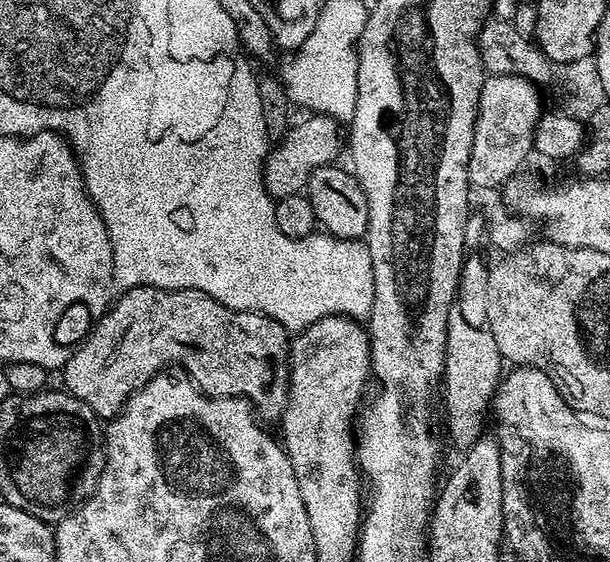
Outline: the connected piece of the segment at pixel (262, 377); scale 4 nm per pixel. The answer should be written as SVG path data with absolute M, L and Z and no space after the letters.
M139 285L123 290L119 296L93 324L96 326L89 331L88 338L72 349L70 359L62 367L63 388L89 405L97 417L116 417L129 395L142 388L151 377L165 367L179 367L208 397L243 397L245 401L252 402L255 412L265 422L279 422L288 402L290 352L290 333L282 323L261 313L231 309L210 299L210 295L193 289L159 289Z

